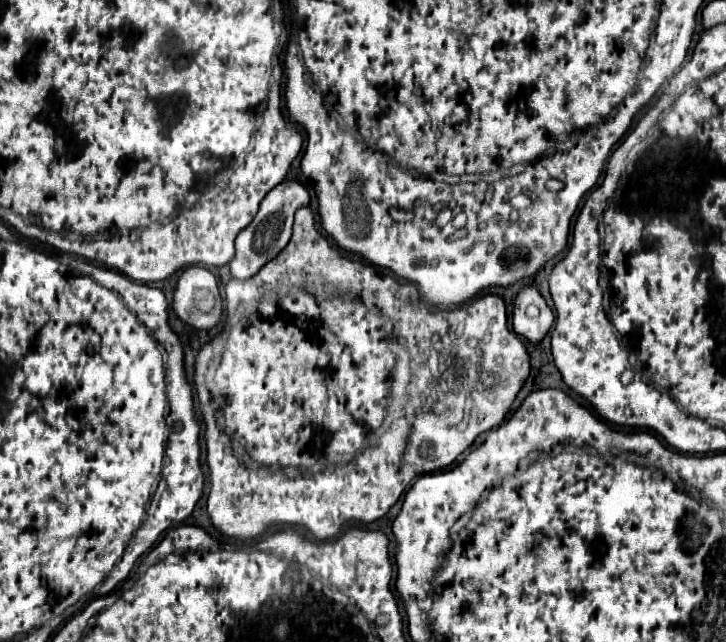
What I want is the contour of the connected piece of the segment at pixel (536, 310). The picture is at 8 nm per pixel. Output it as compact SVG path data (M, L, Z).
M524 286L514 300L512 326L514 332L528 338L530 342L540 342L554 324L554 312L542 298L536 286Z

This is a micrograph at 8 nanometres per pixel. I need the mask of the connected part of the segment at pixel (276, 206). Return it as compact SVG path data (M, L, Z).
M286 178L274 190L270 190L262 200L254 220L236 238L236 256L228 262L230 274L238 280L246 280L254 276L254 272L258 272L266 264L266 260L272 260L290 242L294 212L308 202L310 202L308 190L298 180L292 180L292 178Z

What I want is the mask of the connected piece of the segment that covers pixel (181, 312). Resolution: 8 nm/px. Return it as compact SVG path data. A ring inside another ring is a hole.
M188 266L176 282L172 308L184 324L200 330L214 328L222 316L222 298L214 274L202 266Z

